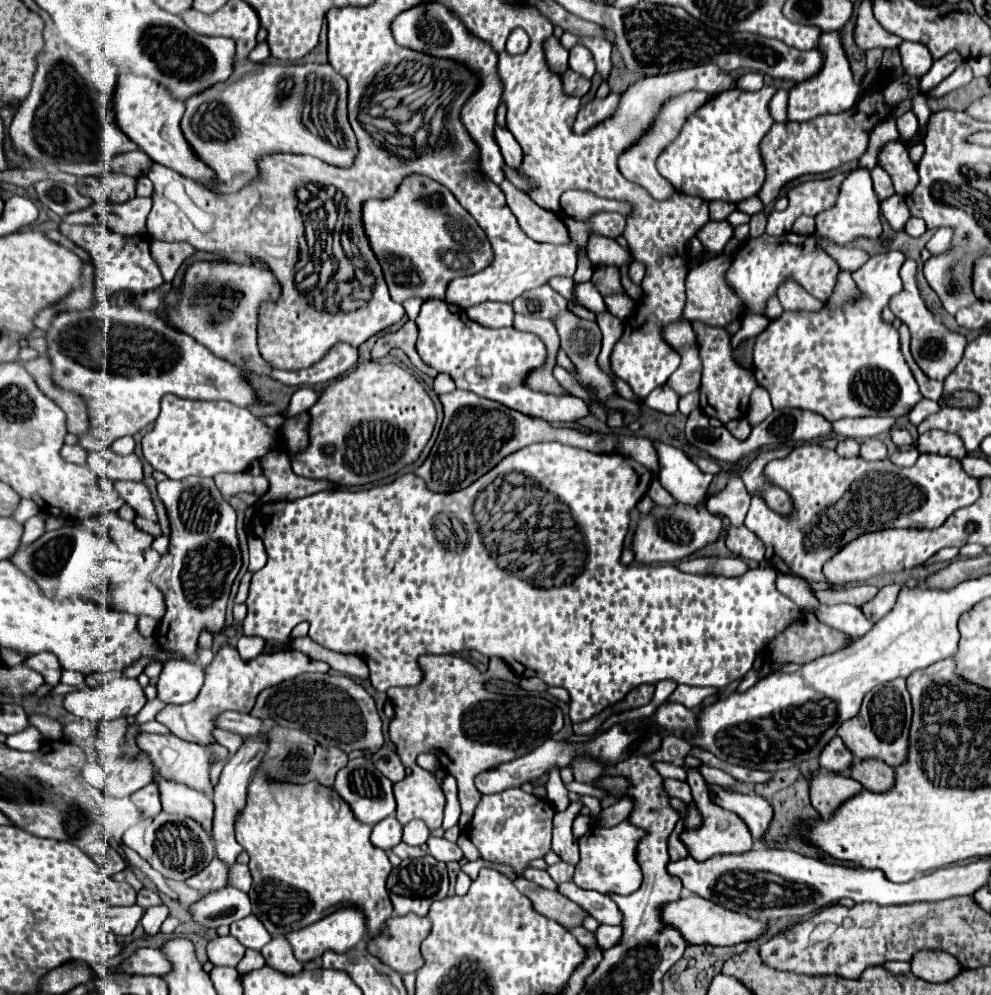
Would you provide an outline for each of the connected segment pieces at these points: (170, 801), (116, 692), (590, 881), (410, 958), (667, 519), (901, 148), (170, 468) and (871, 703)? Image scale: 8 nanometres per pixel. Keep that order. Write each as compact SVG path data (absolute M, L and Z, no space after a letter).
M155 774L155 780L159 782L161 802L163 810L169 814L185 814L187 818L197 820L205 832L211 832L213 828L213 802L203 792L195 792L183 784L173 784L159 774Z
M115 670L115 672L107 672L107 674L101 674L101 672L83 674L83 676L85 676L86 686L97 686L97 688L83 688L83 690L69 692L69 694L65 696L65 708L67 708L71 714L75 714L75 716L79 716L79 718L83 718L83 720L89 720L89 722L103 722L103 720L115 720L115 718L123 718L123 716L135 716L135 714L145 706L145 702L147 702L145 694L143 694L143 688L139 686L139 682L137 682L135 678L125 678L125 676L117 677L115 676L116 672L119 672L119 670Z
M627 820L619 822L613 828L605 828L599 822L595 822L581 838L579 838L579 850L581 860L575 866L573 882L579 888L585 890L597 890L597 892L615 892L615 894L633 894L641 886L641 872L637 864L637 844L645 836L643 828L637 828Z
M415 914L391 916L385 920L377 936L365 940L367 950L373 956L379 956L389 968L397 970L399 974L417 972L423 966L419 946L427 938L429 930L431 922L427 918L419 918Z
M679 504L675 508L659 508L655 506L649 516L641 516L633 550L635 560L639 564L653 564L653 562L679 562L693 552L705 548L707 544L715 544L723 530L723 520L715 514L709 514L707 508L689 508Z
M889 142L879 152L879 164L891 174L891 180L897 194L907 196L912 193L918 184L919 176L915 170L915 164L909 158L905 144Z
M167 394L161 400L159 418L153 430L143 436L143 456L173 480L187 476L215 476L221 472L242 472L255 460L257 452L267 452L277 444L277 432L255 418L249 410L223 400L185 400Z
M897 678L867 692L859 714L853 716L853 720L847 720L845 724L841 724L837 734L851 750L855 760L875 758L875 760L883 760L891 768L897 768L905 764L909 754L911 716L913 716L913 708L911 708L909 692L905 688L905 678Z

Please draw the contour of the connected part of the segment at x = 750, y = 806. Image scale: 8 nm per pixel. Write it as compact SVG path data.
M721 786L713 788L711 798L721 808L725 808L725 810L737 814L741 820L745 820L755 842L761 842L761 836L765 836L765 828L769 828L769 820L773 820L773 808L765 798L761 798L757 794L729 792L729 790L723 790Z

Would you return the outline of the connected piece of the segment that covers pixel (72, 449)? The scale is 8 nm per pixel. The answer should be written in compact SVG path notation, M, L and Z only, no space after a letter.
M79 444L75 446L63 446L61 448L61 456L67 462L75 462L75 464L83 464L87 460L87 450L83 450Z

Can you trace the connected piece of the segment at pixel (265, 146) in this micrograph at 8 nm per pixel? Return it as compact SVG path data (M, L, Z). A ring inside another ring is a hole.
M237 42L237 66L231 78L223 84L215 84L207 92L189 98L183 116L183 134L195 154L217 172L221 186L219 192L239 192L247 184L259 178L257 160L267 154L309 154L327 164L349 168L357 156L357 140L349 132L347 122L347 82L329 64L291 64L291 66L265 66L249 62L247 56L253 44L245 46ZM307 74L321 74L331 78L337 98L341 100L341 132L347 138L345 150L333 150L333 146L317 134L311 134L301 122L301 108L305 104Z

